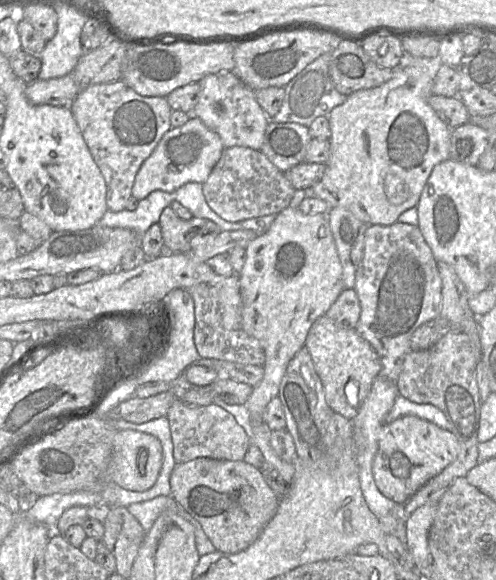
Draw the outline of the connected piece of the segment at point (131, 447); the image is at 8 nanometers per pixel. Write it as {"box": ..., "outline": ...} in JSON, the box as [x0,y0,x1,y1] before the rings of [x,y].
{"box":[107,430,162,491],"outline":[[[118,430],[113,439],[113,453],[107,478],[129,491],[146,491],[156,482],[162,467],[162,447],[153,435],[136,430]]]}

